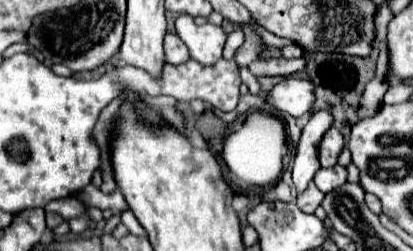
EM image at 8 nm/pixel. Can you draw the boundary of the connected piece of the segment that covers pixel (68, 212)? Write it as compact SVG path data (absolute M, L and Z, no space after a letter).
M59 199L59 201L51 201L51 203L45 207L45 211L57 213L57 215L61 215L65 221L69 221L69 219L79 217L79 215L85 211L85 207L83 207L77 199Z

